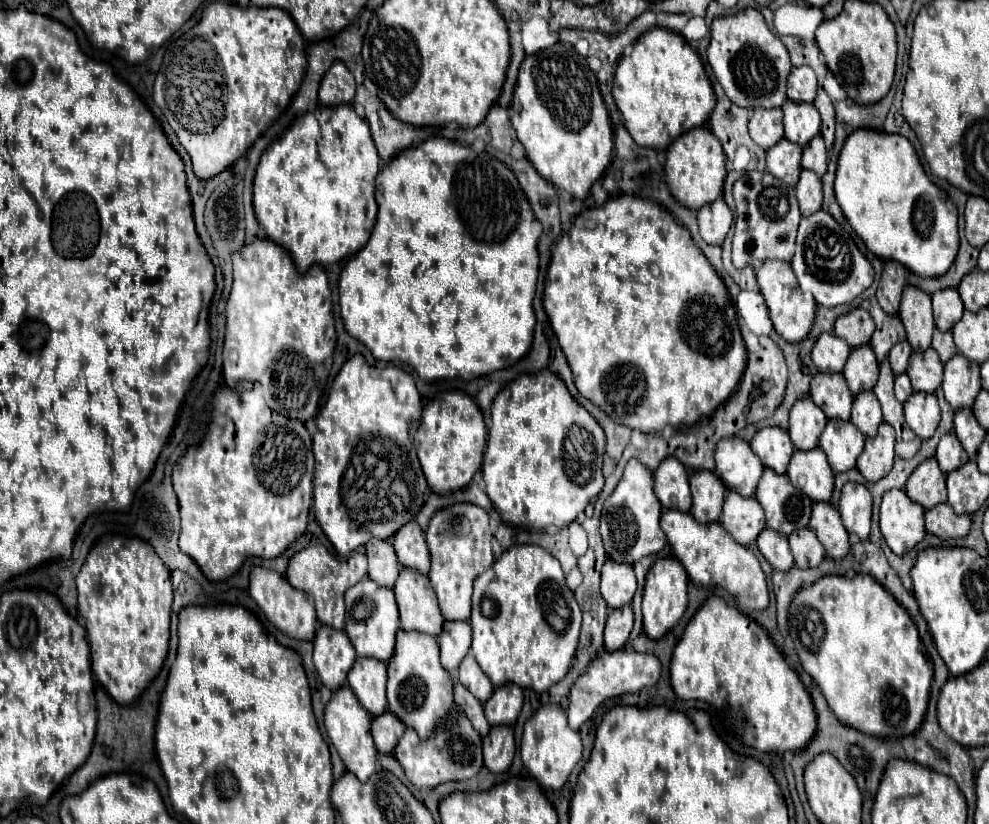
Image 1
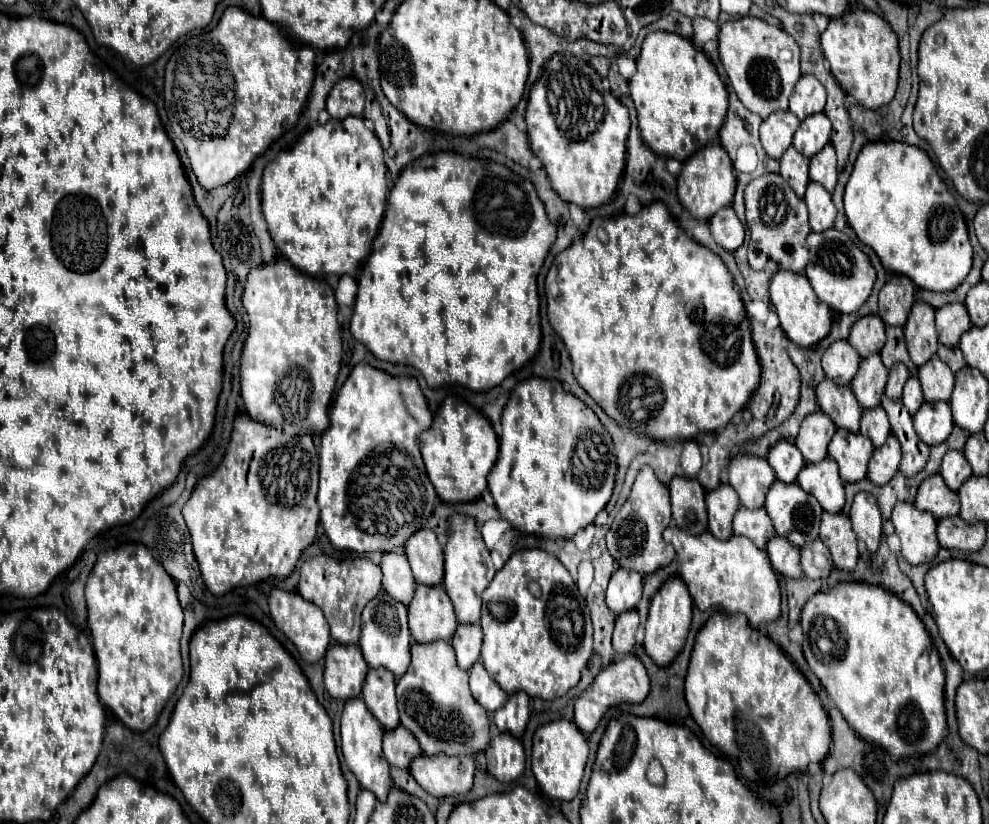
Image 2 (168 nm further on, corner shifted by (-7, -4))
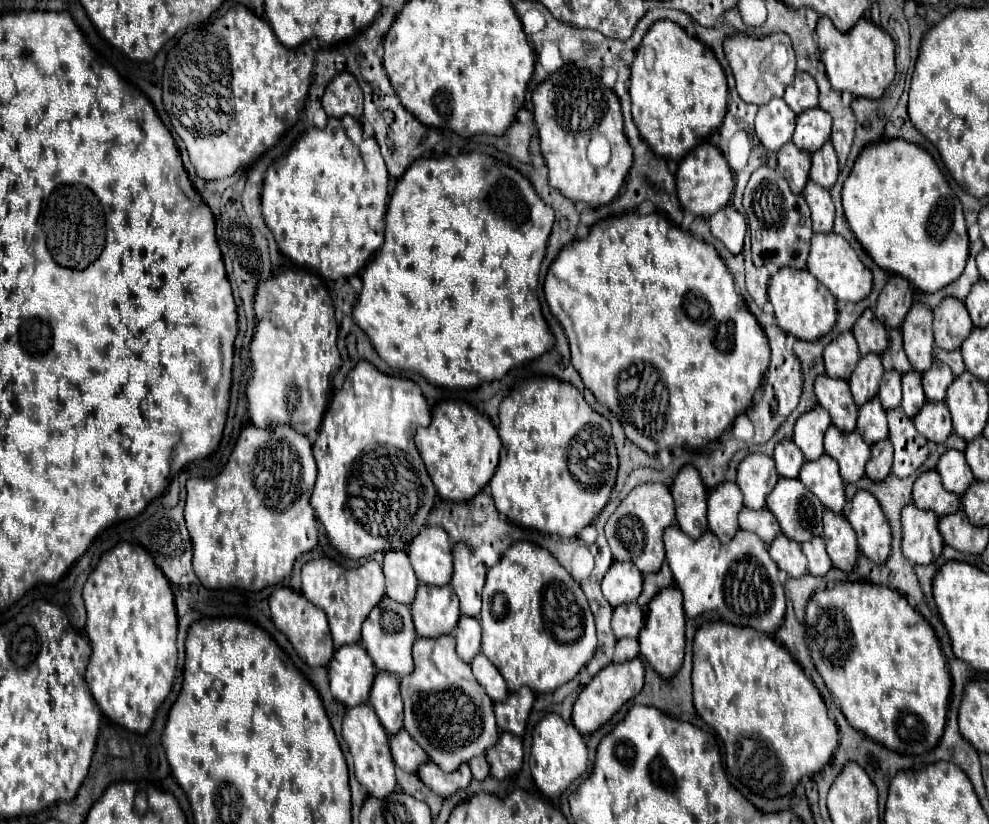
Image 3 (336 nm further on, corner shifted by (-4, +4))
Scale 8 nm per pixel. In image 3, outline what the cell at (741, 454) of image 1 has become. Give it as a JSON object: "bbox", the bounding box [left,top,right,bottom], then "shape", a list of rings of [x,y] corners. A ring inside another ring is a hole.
{"bbox":[737,454,779,510],"shape":[[[749,454],[737,468],[737,486],[743,492],[745,506],[751,510],[765,508],[767,494],[775,488],[779,474],[773,458],[765,454]]]}

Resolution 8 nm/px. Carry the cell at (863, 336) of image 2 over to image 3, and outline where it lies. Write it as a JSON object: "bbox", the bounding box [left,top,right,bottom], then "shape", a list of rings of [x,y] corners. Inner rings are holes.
{"bbox":[853,310,889,356],"shape":[[[865,310],[855,328],[853,328],[855,340],[859,344],[859,352],[865,356],[869,352],[875,354],[883,354],[887,350],[889,344],[889,336],[887,336],[887,328],[875,318],[875,314],[871,310]]]}

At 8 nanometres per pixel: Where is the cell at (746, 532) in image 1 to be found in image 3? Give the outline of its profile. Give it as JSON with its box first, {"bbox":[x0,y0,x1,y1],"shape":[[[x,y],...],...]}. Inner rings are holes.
{"bbox":[739,508,781,544],"shape":[[[743,508],[743,512],[739,514],[739,526],[747,532],[757,534],[765,544],[771,544],[775,536],[781,532],[777,518],[773,518],[773,514],[767,508],[763,510]]]}

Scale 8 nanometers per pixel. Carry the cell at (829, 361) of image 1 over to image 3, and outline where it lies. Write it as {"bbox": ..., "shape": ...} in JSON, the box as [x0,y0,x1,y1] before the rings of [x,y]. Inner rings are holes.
{"bbox":[823,332,861,380],"shape":[[[851,332],[839,334],[823,352],[827,376],[831,378],[843,378],[847,380],[851,372],[855,370],[861,354],[855,342],[855,336]]]}

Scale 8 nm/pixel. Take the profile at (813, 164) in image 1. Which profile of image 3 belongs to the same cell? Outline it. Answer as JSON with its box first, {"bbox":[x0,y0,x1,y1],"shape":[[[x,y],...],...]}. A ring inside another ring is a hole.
{"bbox":[811,142,839,190],"shape":[[[831,142],[823,144],[823,148],[813,152],[811,158],[813,158],[811,180],[829,190],[837,182],[837,176],[839,176],[839,166],[837,166],[837,156],[835,156],[833,144]]]}

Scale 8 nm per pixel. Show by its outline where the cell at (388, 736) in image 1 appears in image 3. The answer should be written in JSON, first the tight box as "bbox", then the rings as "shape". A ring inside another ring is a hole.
{"bbox":[389,730,429,774],"shape":[[[401,730],[401,732],[397,732],[397,736],[389,738],[389,748],[391,748],[395,764],[405,772],[415,774],[417,768],[421,764],[425,764],[425,760],[429,760],[425,750],[405,730]]]}

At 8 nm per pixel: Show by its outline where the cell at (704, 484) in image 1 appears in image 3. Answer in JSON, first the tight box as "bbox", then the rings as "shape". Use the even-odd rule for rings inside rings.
{"bbox":[707,482,743,542],"shape":[[[723,482],[709,492],[707,498],[707,518],[709,530],[721,540],[729,542],[737,530],[737,514],[743,508],[743,494],[735,482]]]}

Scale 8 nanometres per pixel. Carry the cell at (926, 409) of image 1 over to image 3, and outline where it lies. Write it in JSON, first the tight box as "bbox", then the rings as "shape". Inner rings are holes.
{"bbox":[913,402,953,444],"shape":[[[927,402],[925,408],[921,408],[921,412],[913,418],[913,422],[917,432],[935,444],[945,442],[949,432],[953,432],[949,408],[945,402]]]}

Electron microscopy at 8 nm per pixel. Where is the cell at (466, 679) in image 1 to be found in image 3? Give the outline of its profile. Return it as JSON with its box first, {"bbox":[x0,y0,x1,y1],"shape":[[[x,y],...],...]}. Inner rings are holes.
{"bbox":[471,654,509,702],"shape":[[[477,654],[471,662],[471,670],[477,678],[477,682],[485,688],[485,692],[489,694],[489,698],[493,702],[501,702],[507,698],[509,690],[507,690],[507,684],[501,676],[501,672],[483,656],[483,654]]]}

